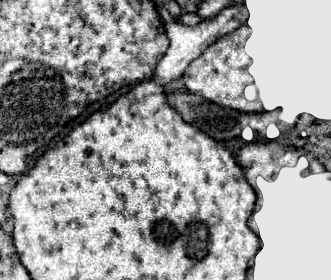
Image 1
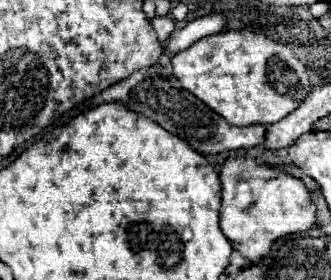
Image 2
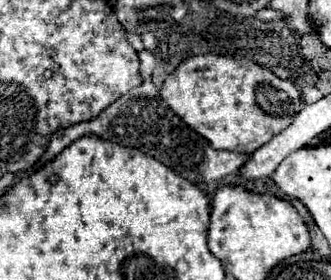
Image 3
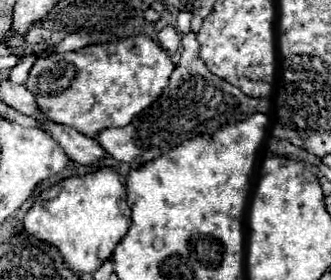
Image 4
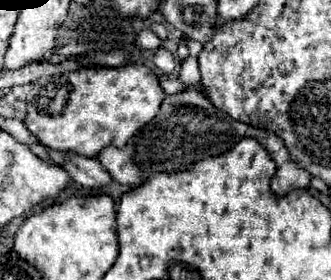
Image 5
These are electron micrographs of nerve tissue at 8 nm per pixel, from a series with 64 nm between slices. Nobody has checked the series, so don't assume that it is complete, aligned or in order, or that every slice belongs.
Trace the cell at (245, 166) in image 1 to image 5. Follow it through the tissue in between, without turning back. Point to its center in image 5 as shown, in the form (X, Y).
(73, 242)

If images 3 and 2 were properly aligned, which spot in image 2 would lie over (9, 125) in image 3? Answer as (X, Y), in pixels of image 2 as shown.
(22, 94)

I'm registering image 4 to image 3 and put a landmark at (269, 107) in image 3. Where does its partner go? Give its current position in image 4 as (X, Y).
(63, 85)

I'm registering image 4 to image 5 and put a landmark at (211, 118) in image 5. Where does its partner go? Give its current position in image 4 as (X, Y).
(220, 96)

